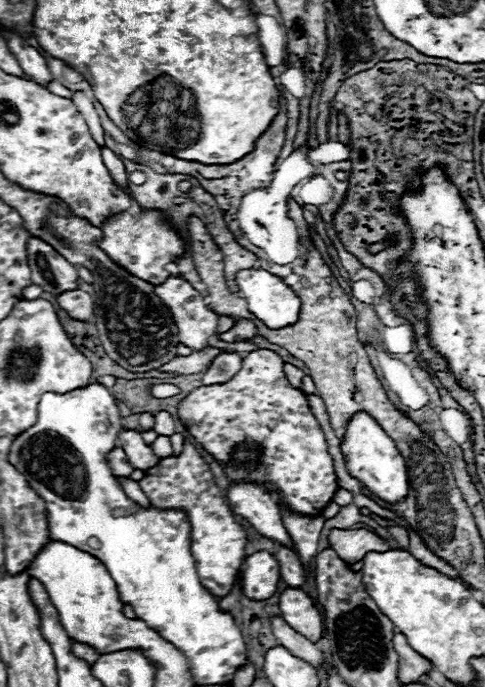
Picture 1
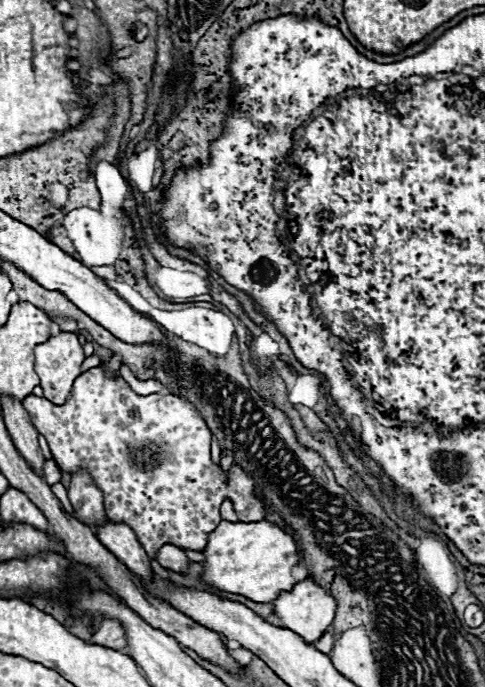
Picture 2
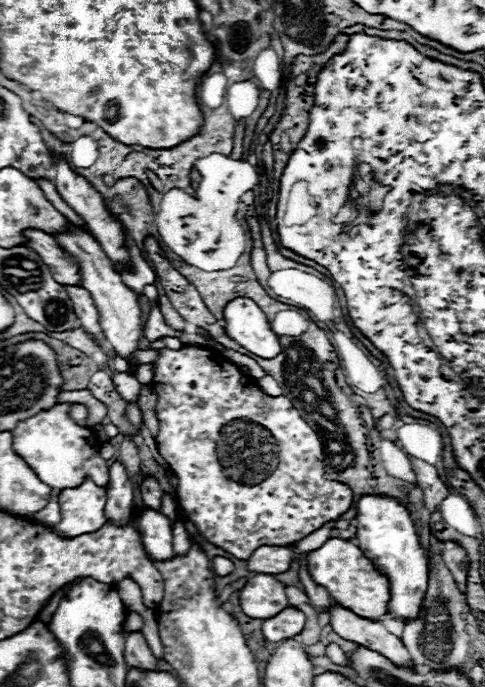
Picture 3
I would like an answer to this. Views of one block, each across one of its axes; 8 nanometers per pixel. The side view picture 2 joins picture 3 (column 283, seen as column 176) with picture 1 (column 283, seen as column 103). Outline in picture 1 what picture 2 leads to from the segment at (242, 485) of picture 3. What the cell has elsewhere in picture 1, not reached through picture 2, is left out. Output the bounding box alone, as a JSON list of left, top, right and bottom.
[178,348,338,516]

